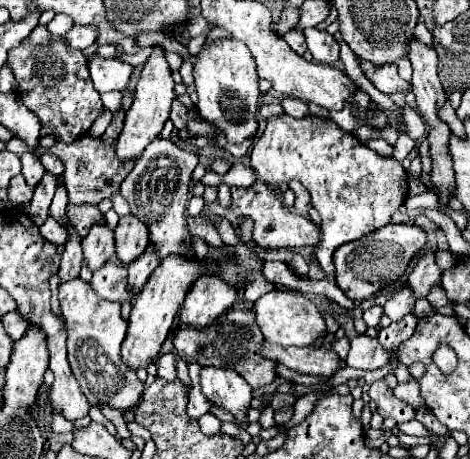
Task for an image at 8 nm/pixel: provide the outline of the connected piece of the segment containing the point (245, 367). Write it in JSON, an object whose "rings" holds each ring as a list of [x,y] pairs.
{"rings":[[[227,310],[207,328],[183,328],[173,338],[175,352],[185,362],[197,362],[201,366],[227,366],[231,370],[239,370],[245,380],[253,386],[265,386],[275,380],[275,362],[267,362],[259,354],[259,346],[263,346],[263,334],[255,322],[255,314],[251,310]]]}

